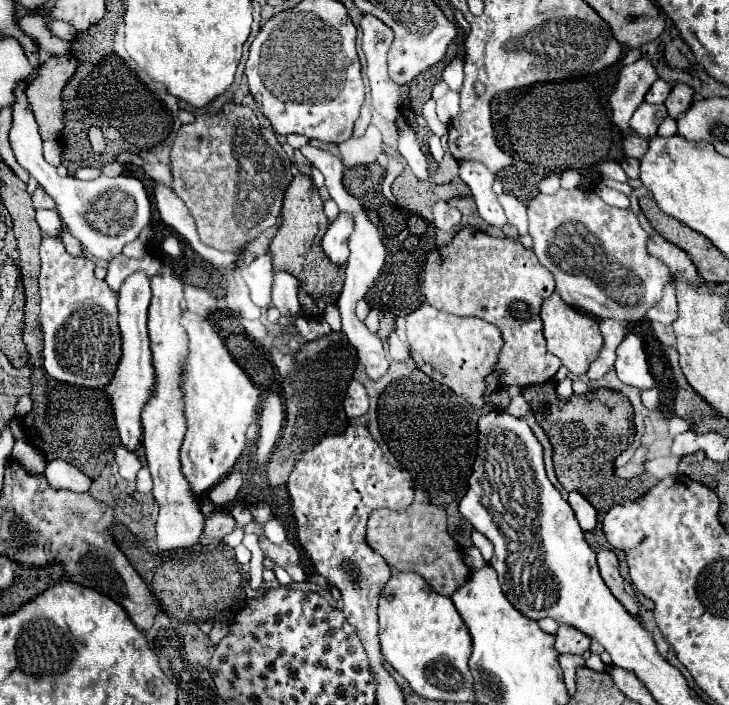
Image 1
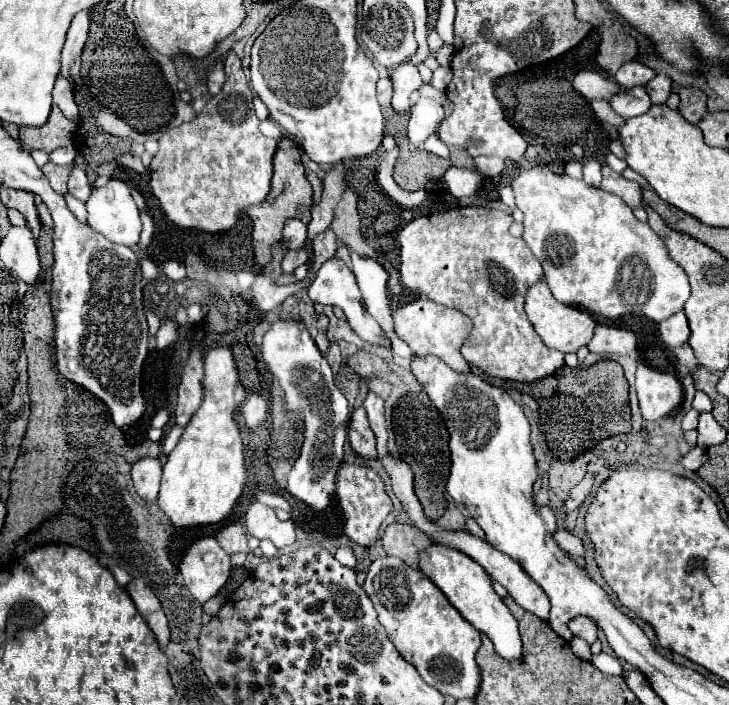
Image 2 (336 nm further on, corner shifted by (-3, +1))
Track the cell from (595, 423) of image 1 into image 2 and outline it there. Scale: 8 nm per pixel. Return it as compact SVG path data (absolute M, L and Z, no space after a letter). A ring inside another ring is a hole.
M601 359L591 367L577 369L563 365L545 379L519 383L519 391L529 393L539 403L543 439L557 459L571 461L581 451L591 449L599 439L631 431L631 411L627 405L629 385L621 365L611 359Z

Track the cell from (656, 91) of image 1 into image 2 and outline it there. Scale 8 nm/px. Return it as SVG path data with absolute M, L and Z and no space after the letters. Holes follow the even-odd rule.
M657 75L655 79L651 79L647 85L645 85L649 97L651 97L651 103L665 103L669 93L671 93L671 79L667 75Z

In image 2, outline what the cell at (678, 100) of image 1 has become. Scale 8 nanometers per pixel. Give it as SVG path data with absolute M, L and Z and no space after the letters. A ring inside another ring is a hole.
M683 87L679 89L679 113L693 125L697 125L703 115L707 113L707 97L705 93L701 93L699 89L691 89L691 87Z

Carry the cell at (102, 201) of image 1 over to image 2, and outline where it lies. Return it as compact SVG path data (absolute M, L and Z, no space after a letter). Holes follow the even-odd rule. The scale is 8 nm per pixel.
M111 179L99 189L93 189L89 201L87 201L87 211L89 211L89 223L95 227L95 231L103 233L107 239L113 243L127 245L131 249L137 249L139 235L141 235L141 219L139 219L139 209L131 197L131 187L119 179Z

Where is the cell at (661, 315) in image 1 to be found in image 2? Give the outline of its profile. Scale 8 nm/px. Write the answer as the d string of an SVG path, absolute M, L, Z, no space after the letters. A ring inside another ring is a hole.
M683 311L675 313L673 317L665 319L663 323L659 323L659 335L663 339L663 343L667 347L681 347L689 341L689 325L687 325L687 317Z

